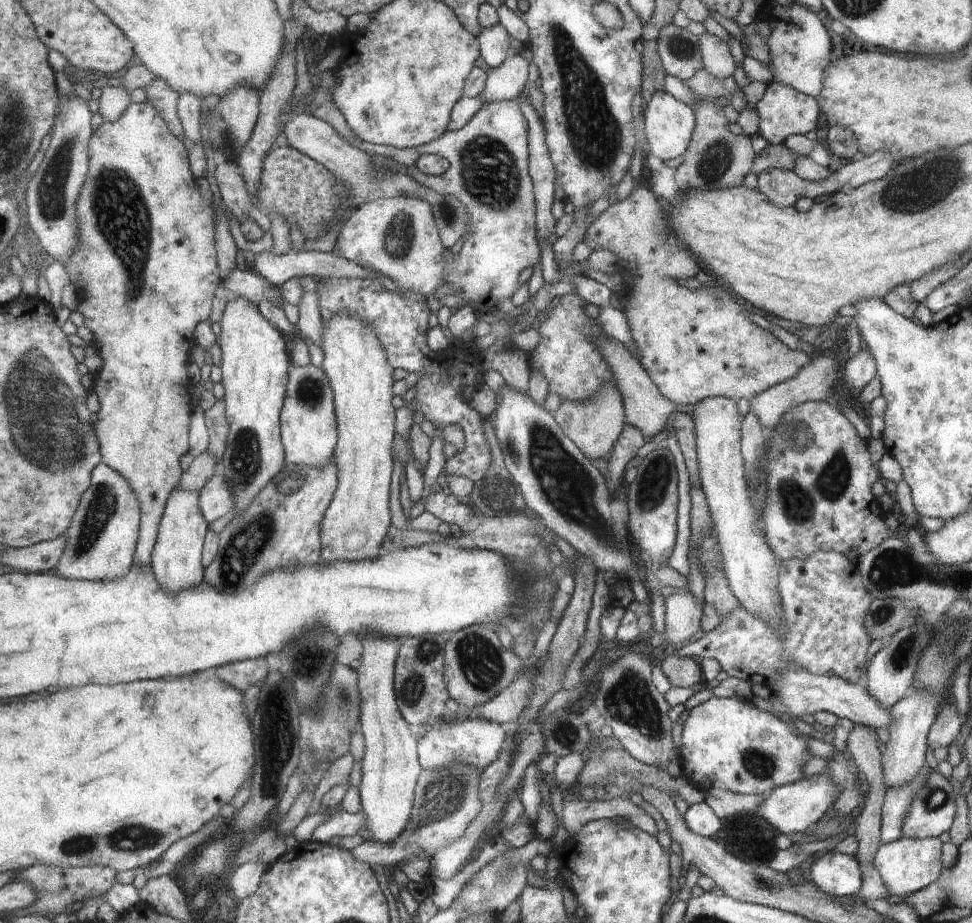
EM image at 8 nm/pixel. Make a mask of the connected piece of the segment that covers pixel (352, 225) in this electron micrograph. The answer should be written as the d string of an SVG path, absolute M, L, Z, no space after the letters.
M405 196L378 197L358 204L343 224L334 249L342 258L388 276L402 293L410 291L427 299L447 284L445 248L431 206L425 200Z

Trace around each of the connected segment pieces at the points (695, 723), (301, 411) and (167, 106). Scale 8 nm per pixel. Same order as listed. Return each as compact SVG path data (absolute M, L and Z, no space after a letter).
M714 696L691 709L690 716L683 723L678 758L683 777L706 793L712 789L722 789L741 795L758 796L766 790L782 784L792 784L806 777L802 775L802 766L808 758L813 757L806 750L806 740L810 737L796 736L786 722L772 716L770 712L762 712L744 698Z
M308 363L294 365L290 370L281 416L285 460L307 467L321 467L334 456L337 446L336 401L329 378L320 367Z
M160 78L152 81L145 90L148 96L146 103L152 103L155 108L161 110L174 134L186 144L187 134L179 113L181 93L176 92L170 83Z

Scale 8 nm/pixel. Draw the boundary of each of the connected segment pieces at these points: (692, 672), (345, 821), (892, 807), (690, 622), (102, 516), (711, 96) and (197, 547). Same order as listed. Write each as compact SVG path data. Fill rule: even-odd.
M668 655L660 664L673 687L688 688L704 679L700 663L694 659Z
M347 811L332 814L330 818L314 830L312 840L328 843L334 836L354 836L361 828L367 826L366 815L362 812L348 813Z
M929 760L921 770L921 774L914 781L899 789L886 790L884 804L881 808L881 844L891 843L903 836L902 821L906 816L906 810L908 810L915 792L925 781L926 775L930 771L936 770L936 763Z
M673 593L665 596L665 633L654 634L657 645L670 644L677 649L690 642L690 638L701 628L703 610L693 594Z
M102 463L93 472L93 485L66 534L67 549L59 564L59 574L67 579L91 581L125 577L137 561L142 519L143 506L130 479L112 465Z
M702 67L684 83L700 100L697 105L693 106L696 111L697 124L693 130L692 141L689 142L689 148L682 155L682 163L675 168L675 180L680 190L680 196L694 189L710 190L742 185L745 176L751 173L755 157L750 137L732 134L728 128L728 120L722 112L722 106L716 104L718 98L722 98L722 96L730 98L738 90L736 81L732 77L719 79Z
M178 486L170 495L153 554L153 569L161 585L179 593L197 586L205 580L207 566L204 562L205 544L210 530L209 520L201 507L201 491Z

